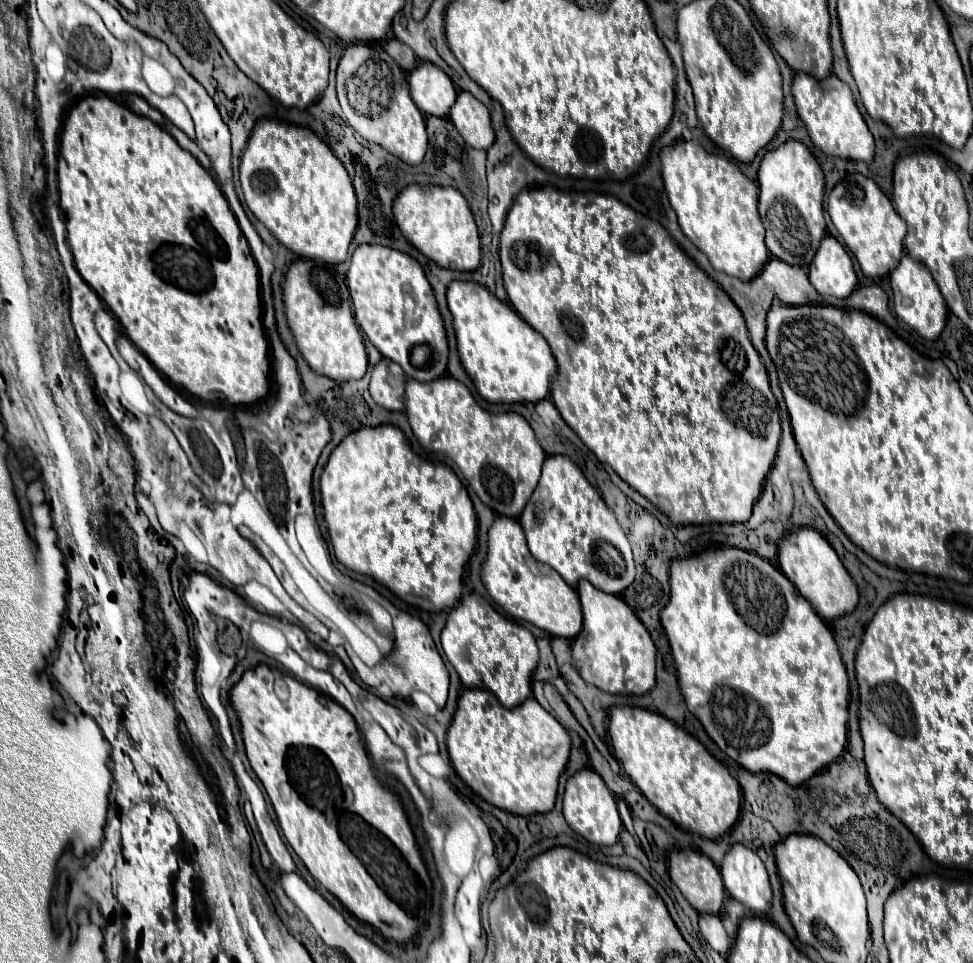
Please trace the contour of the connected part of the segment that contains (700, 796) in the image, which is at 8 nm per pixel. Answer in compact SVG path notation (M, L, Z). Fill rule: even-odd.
M628 705L612 707L608 733L614 755L632 783L678 827L706 839L716 839L738 821L742 805L738 781L696 737L668 721L664 715Z

